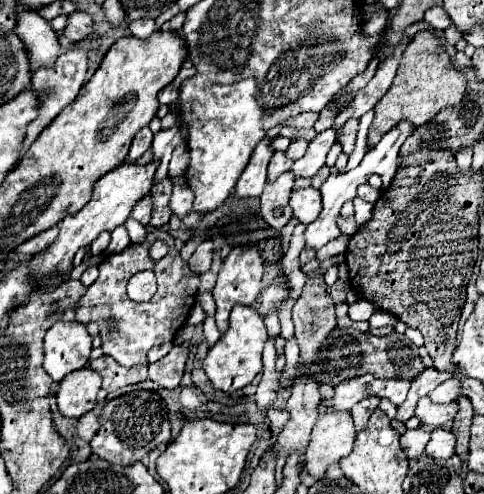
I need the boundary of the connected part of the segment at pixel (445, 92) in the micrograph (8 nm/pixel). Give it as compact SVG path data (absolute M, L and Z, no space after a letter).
M420 30L410 40L392 86L374 106L376 114L368 132L368 148L374 148L380 138L400 122L412 122L414 126L420 126L424 122L430 122L440 110L460 104L466 90L466 74L452 66L450 56L440 46L442 44L432 30Z

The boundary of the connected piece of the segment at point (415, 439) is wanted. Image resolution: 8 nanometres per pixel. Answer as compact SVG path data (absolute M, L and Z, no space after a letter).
M422 428L406 430L400 436L400 444L402 444L402 450L406 452L406 456L410 460L416 460L420 454L424 454L426 444L428 444L428 438L430 438L430 434L426 430L422 430Z

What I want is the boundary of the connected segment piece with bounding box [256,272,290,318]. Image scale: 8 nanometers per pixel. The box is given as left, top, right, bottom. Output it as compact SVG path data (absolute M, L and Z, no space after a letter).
M280 272L276 276L276 280L272 280L264 290L262 290L262 302L260 306L256 308L260 312L260 316L268 316L272 312L278 312L282 308L282 304L286 302L286 298L290 296L290 288L288 288L288 280L286 280L286 274Z

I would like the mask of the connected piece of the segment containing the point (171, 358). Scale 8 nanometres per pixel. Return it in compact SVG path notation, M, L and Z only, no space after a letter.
M184 344L174 346L170 354L148 366L150 380L160 388L176 388L184 374L186 360L188 360L188 348Z

